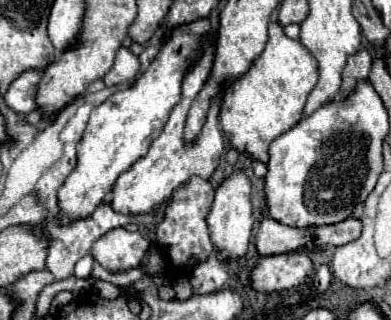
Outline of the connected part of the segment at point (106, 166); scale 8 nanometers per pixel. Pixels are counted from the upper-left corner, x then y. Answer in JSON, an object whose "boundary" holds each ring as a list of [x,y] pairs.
{"boundary":[[[209,18],[173,30],[167,42],[163,42],[157,58],[133,84],[125,90],[115,92],[111,98],[107,98],[107,102],[91,112],[85,134],[77,144],[77,166],[59,190],[61,224],[69,226],[77,220],[89,218],[103,202],[105,194],[111,192],[117,176],[147,154],[149,144],[161,134],[171,108],[179,102],[181,82],[187,74],[187,66],[195,58],[199,44],[209,30]]]}

